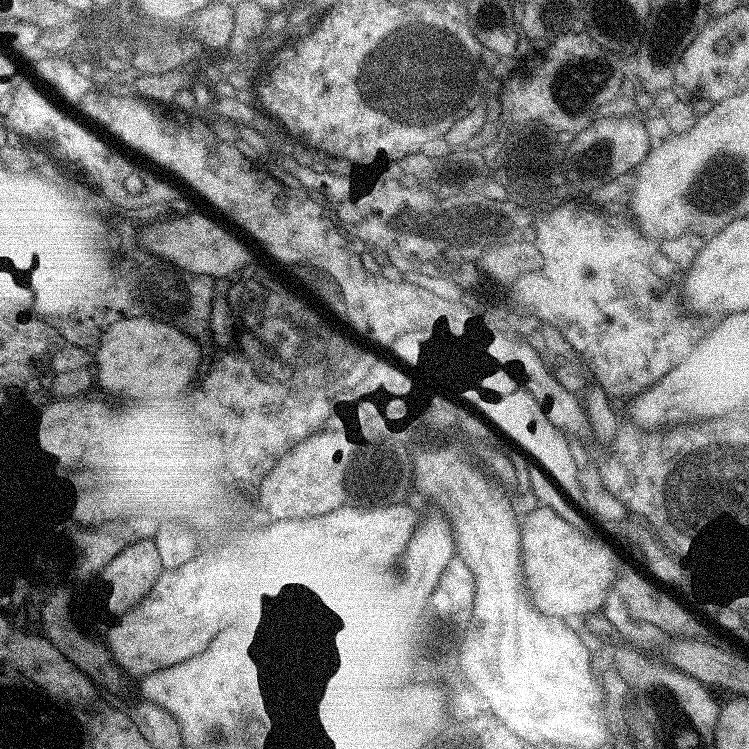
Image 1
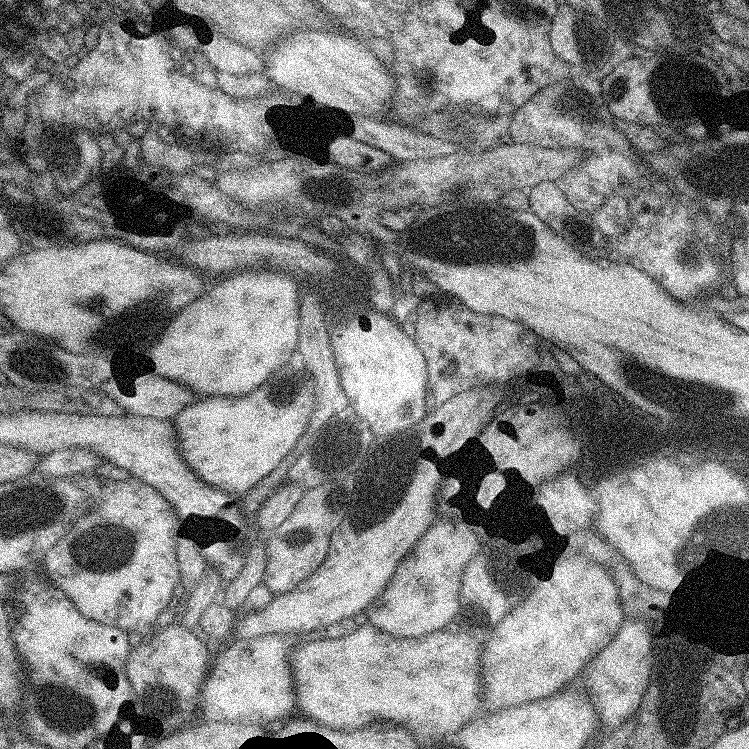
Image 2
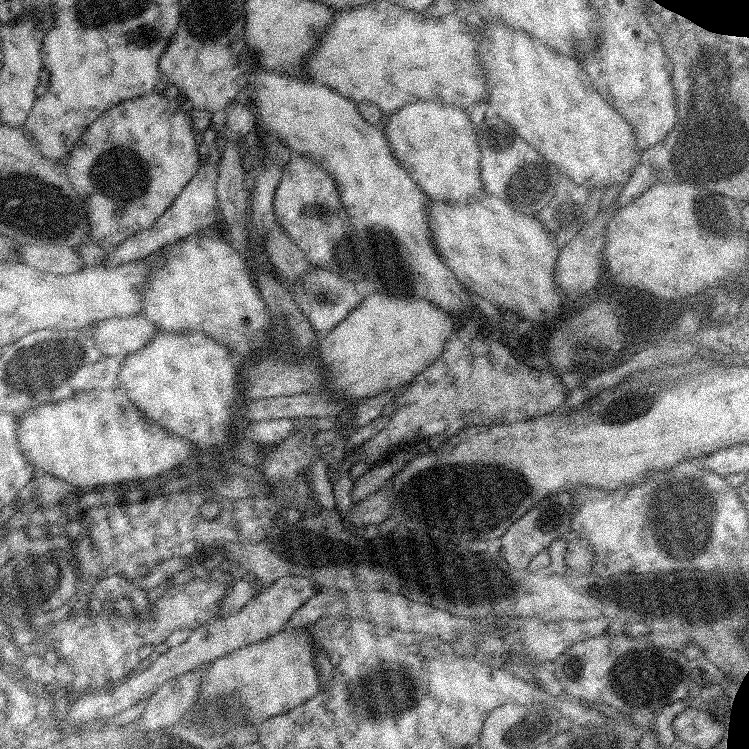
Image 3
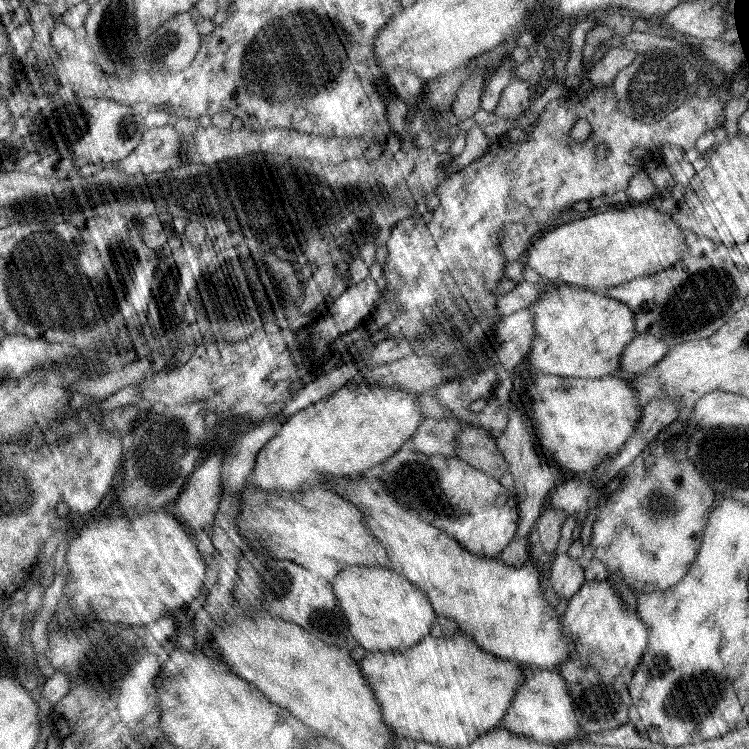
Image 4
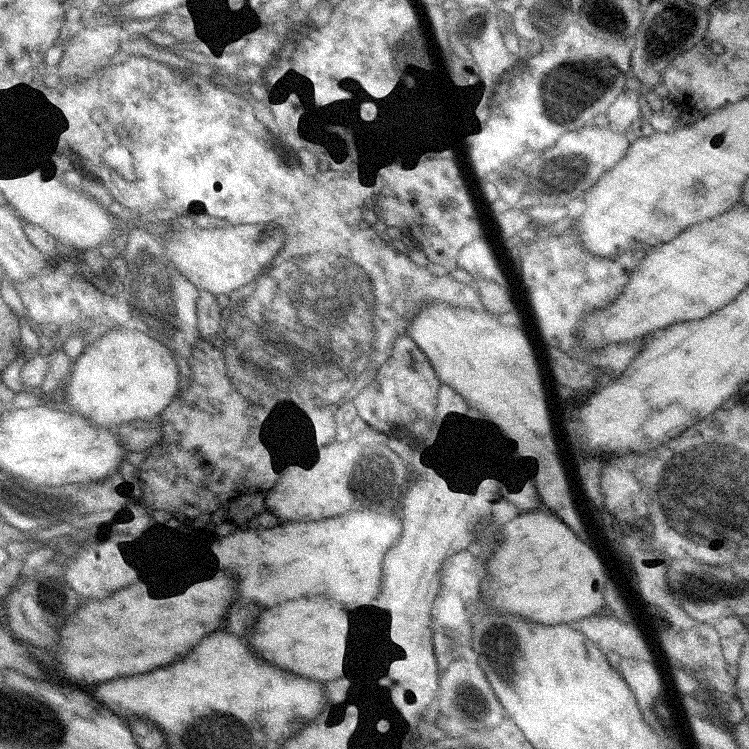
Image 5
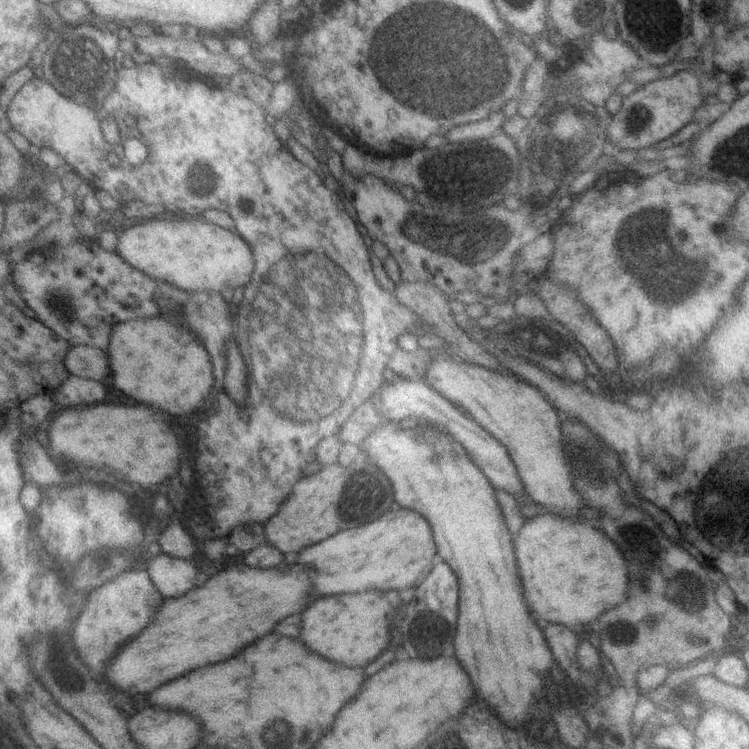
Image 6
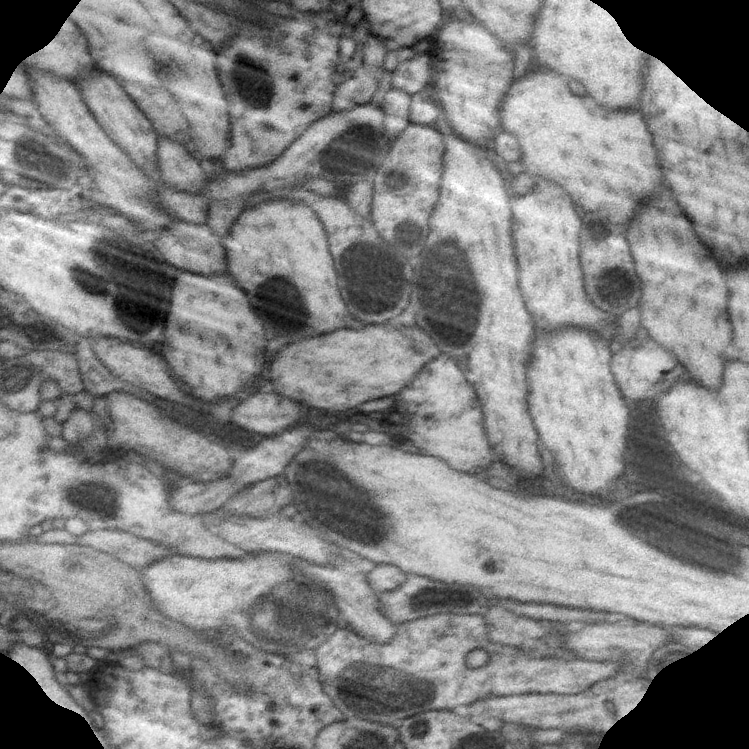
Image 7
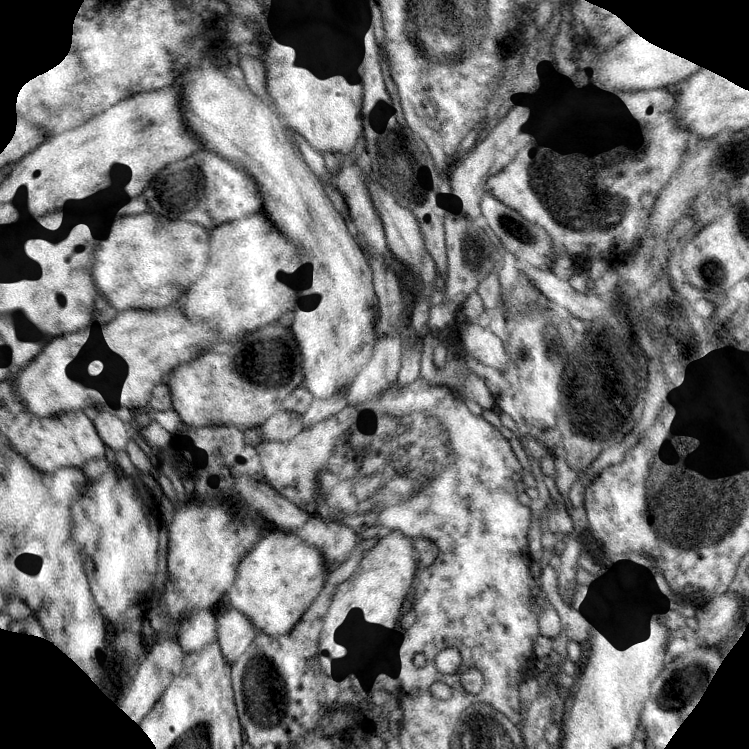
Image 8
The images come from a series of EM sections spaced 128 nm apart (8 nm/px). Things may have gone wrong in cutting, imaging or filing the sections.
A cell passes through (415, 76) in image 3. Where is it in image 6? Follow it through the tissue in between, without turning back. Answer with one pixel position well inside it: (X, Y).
(269, 680)

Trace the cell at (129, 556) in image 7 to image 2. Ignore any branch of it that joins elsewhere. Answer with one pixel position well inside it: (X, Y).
(227, 56)

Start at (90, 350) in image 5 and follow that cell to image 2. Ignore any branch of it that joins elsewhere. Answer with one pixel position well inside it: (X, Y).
(230, 346)

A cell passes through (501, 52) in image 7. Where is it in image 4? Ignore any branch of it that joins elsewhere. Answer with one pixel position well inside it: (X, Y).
(542, 710)

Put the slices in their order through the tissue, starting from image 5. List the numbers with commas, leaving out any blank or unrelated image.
5, 1, 6, 8, 4, 3, 2, 7

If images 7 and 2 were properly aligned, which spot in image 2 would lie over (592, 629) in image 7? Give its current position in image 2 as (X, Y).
(692, 278)

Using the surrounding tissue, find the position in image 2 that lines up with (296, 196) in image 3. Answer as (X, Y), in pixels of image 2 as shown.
(285, 543)

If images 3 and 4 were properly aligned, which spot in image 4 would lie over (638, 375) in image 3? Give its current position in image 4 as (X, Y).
(109, 426)

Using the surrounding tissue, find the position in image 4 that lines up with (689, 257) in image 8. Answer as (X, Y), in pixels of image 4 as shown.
(127, 154)

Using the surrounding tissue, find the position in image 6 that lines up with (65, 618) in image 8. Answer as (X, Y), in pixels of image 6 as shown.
(5, 550)

